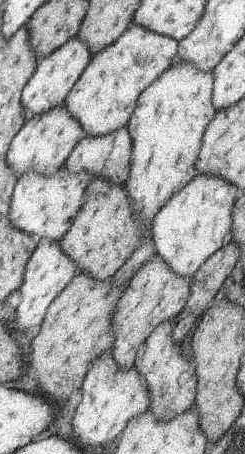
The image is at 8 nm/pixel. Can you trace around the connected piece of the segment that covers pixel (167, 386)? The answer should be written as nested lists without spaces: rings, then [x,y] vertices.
[[[164,320],[158,327],[152,331],[147,342],[140,347],[135,366],[148,380],[148,388],[152,390],[152,402],[149,410],[156,416],[156,420],[172,420],[174,416],[186,412],[192,407],[197,395],[197,377],[193,362],[188,361],[180,353],[180,343],[176,343],[173,337],[175,321]]]

